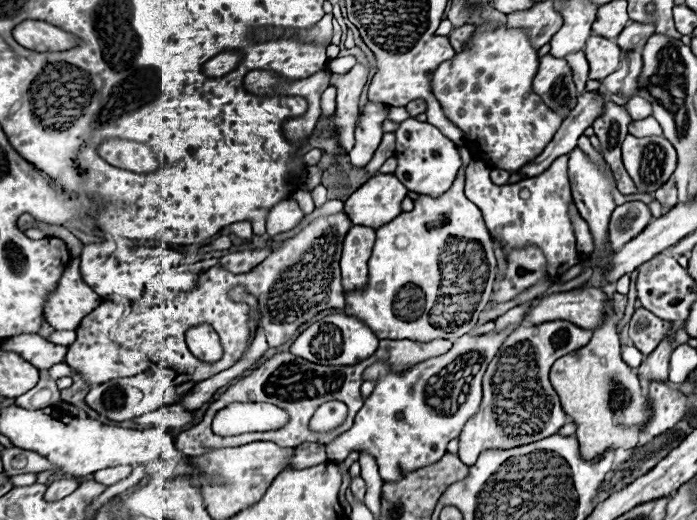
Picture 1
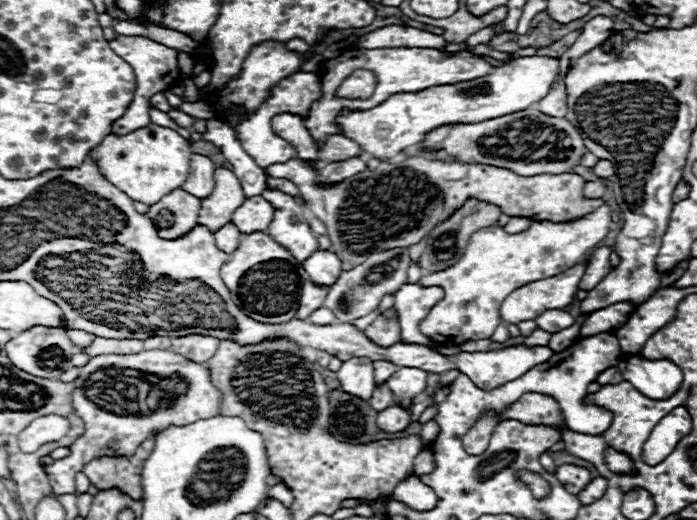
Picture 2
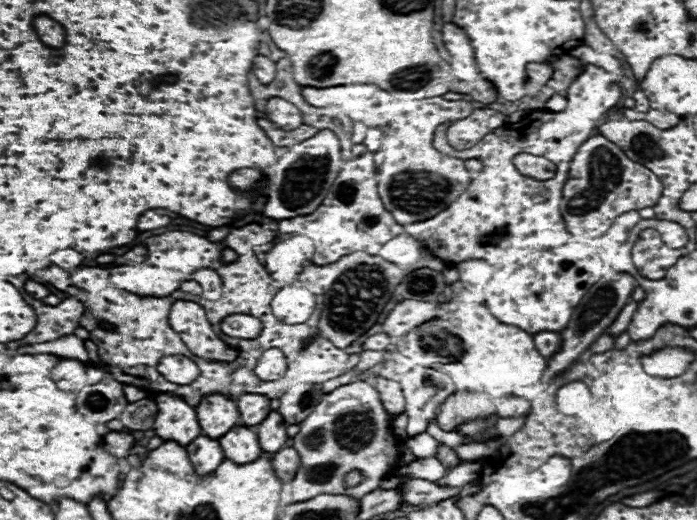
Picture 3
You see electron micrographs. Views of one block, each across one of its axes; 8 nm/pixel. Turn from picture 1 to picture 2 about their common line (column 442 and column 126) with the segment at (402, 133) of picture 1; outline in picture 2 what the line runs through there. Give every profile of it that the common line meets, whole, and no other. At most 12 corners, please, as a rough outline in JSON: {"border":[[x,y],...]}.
{"border":[[150,124],[90,156],[132,200],[180,188],[190,144]]}

